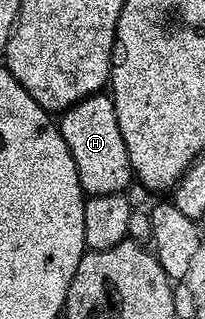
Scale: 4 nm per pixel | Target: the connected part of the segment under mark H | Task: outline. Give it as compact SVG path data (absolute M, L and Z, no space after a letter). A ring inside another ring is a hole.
M110 94L91 95L73 104L58 116L57 122L61 137L65 137L65 145L69 145L69 153L73 153L84 196L121 195L131 187L133 172L129 153L125 149L125 137L121 137L117 125L115 100Z

